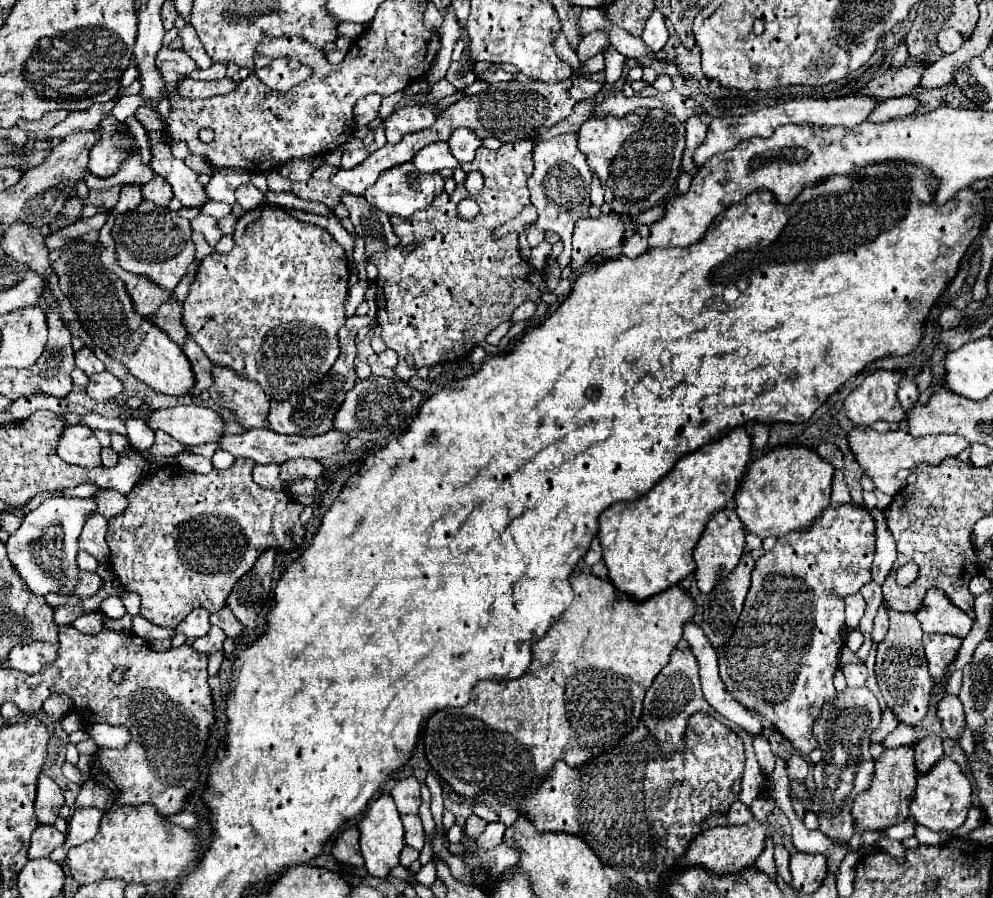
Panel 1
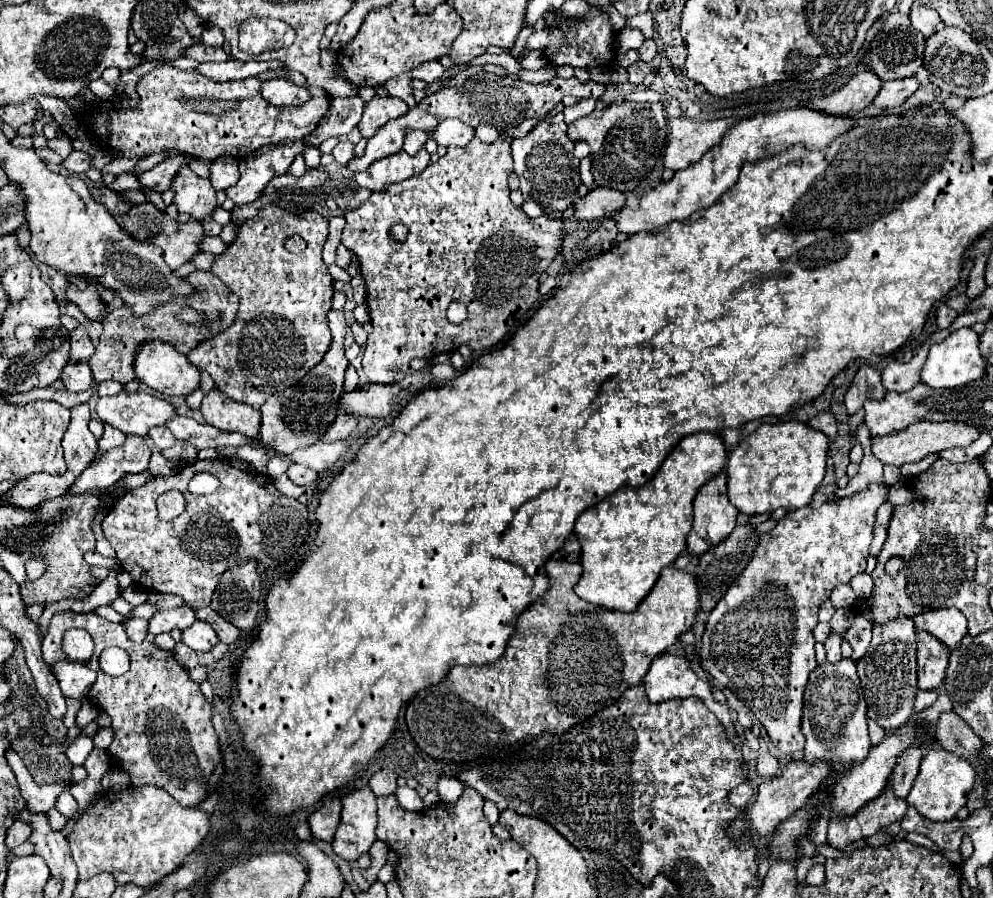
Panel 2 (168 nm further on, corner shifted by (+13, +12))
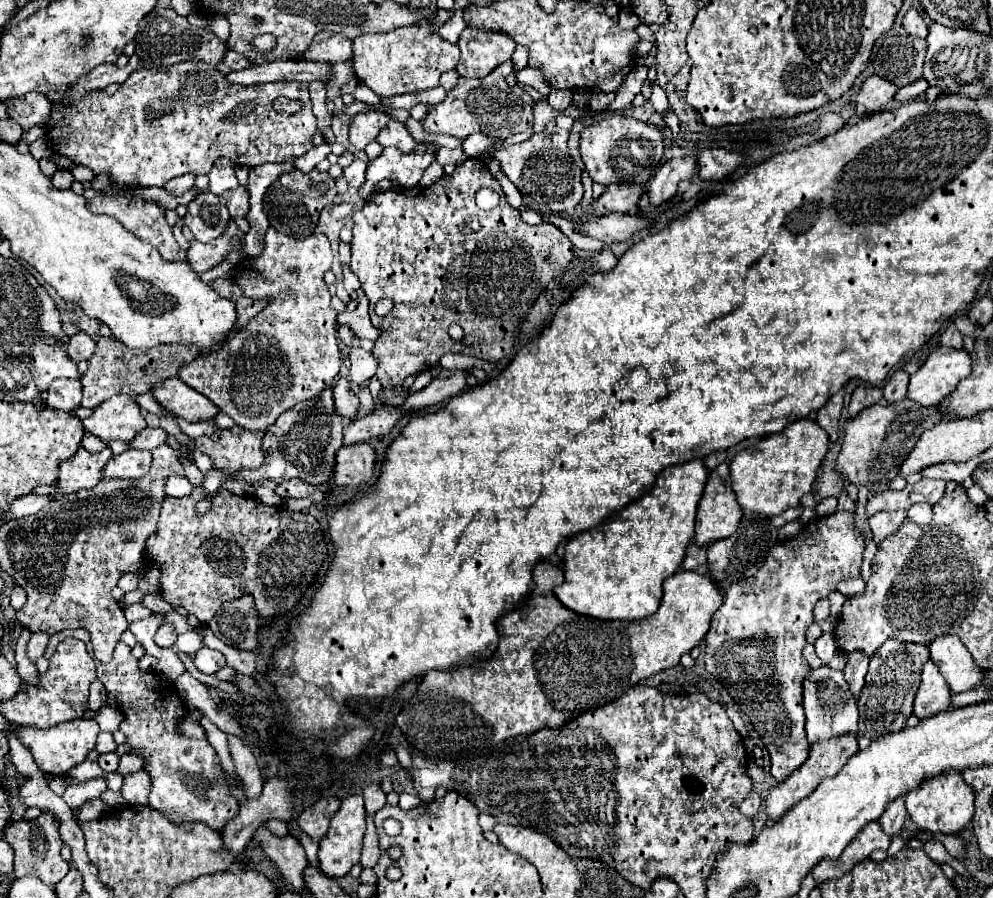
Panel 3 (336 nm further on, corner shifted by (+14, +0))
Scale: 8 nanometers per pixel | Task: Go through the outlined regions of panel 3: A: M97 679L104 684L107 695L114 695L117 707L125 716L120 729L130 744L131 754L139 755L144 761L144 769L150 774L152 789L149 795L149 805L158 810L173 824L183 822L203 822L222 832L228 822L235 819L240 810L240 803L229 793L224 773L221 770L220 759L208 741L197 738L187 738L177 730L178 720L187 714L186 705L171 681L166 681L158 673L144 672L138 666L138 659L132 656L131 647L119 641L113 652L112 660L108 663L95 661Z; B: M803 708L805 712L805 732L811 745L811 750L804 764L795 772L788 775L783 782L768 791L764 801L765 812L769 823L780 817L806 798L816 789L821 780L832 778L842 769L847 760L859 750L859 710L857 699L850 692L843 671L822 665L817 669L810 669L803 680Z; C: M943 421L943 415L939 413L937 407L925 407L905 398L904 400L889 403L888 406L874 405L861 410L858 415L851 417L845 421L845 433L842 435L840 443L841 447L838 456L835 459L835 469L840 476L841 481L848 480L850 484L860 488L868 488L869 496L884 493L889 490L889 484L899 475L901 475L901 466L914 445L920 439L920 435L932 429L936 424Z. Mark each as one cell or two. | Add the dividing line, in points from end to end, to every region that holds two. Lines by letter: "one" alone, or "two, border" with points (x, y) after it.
A: one
B: two, border (856, 733), (848, 732), (820, 738), (811, 745)
C: one

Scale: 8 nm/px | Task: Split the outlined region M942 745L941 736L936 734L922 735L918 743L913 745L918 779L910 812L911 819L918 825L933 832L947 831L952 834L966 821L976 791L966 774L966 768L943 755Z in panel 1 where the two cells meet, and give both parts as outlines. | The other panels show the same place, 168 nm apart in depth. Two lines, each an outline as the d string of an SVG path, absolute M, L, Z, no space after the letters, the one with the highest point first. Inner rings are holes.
M925 734L914 747L916 773L918 775L930 772L930 769L943 758L943 741L936 734Z
M943 755L943 758L930 769L930 772L918 775L916 791L910 804L911 819L933 832L947 831L952 834L962 827L973 806L972 799L976 794L974 785L966 773L966 768Z

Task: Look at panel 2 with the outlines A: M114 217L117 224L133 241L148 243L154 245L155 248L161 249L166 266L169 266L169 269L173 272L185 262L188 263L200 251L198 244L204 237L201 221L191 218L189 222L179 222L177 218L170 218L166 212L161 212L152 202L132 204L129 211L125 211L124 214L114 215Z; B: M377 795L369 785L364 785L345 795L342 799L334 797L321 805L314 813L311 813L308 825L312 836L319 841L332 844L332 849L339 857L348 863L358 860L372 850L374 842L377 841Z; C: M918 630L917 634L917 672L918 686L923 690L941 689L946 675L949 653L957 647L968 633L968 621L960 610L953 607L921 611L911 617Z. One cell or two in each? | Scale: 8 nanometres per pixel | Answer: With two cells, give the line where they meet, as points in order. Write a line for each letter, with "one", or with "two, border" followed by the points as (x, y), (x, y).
A: one
B: two, border (340, 799), (340, 821), (334, 832), (332, 843)
C: two, border (918, 631), (928, 631), (949, 651)

